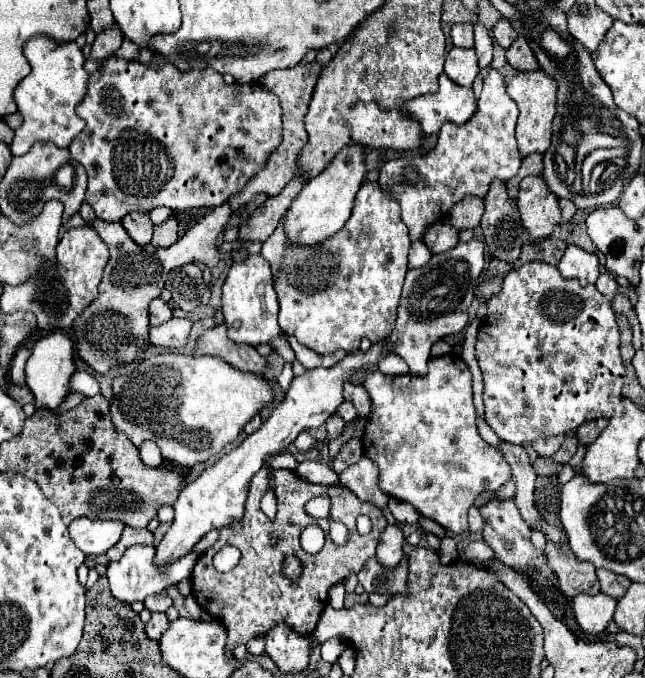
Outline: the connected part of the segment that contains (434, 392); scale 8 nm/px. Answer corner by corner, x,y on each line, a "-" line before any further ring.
449,353
449,355
443,355
443,357
431,357
429,359
429,373
423,375
423,377
419,377
419,375
395,375
395,377
391,377
391,375
383,375
381,371
365,371
365,375
361,379
361,387
369,393
369,399
371,399
371,413
367,417
361,441
363,441
365,455
379,467
379,489
385,491
393,499
411,503
417,509
419,515
423,515
423,517
439,523
447,531
453,531
457,535
461,535
463,531
467,531
467,511
469,511
469,507
475,503
475,499
483,491
497,491
503,483
507,483
511,479
511,469
509,469
507,461
503,459
503,455
499,455
497,447
491,447
489,443
485,443
481,439
481,435
477,433
477,425
475,425
477,413
475,413
475,405
473,405
471,371
465,365
465,361
459,355
455,355
455,353

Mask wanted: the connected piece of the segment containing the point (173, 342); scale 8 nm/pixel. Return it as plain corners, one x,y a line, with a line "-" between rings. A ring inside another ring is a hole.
173,317
173,319
167,321
165,325
161,325
161,327
151,327
151,329
149,329
151,343
153,343
153,345
161,345
161,347
169,347
169,349
183,347
183,345
187,343
191,325
193,325
191,319
177,319
177,317

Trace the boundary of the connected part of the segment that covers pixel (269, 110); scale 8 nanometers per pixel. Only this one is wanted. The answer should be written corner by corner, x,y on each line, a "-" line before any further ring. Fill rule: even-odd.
107,57
103,61
103,65
95,73
89,75
87,93
79,101
75,111
85,121
85,129
73,139
73,143
69,145
69,153
87,171
89,185
87,185
85,201
95,209
95,215
103,221
121,221
131,211
149,213
155,207
167,207
167,209
173,209
173,211
185,211
185,209
195,209
195,207
219,207
231,195
241,191
243,185
247,185
249,179
265,167
269,155
275,151
275,147
279,147
281,133
283,133
279,99
275,95
263,91
259,87
259,83
253,83
253,85
251,83
249,85
241,85
241,83
225,85
223,77
215,71
187,71
187,73
181,73
177,67
171,67
171,63
167,63
167,59
163,59
163,57
155,57
151,65
143,65
139,61
127,61
127,59
121,59
121,57

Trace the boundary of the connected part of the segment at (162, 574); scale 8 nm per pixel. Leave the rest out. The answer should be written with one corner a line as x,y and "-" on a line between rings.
137,545
137,547
127,549
119,561
107,565
107,579
109,579
109,587
111,587
111,593
113,593
115,599
119,599
123,603
129,603
129,605
135,603
135,601
145,601
145,597
163,593
171,585
175,585
181,579
191,575
195,559
197,559
197,555
193,551
183,555
181,559
177,559
173,563
167,563
167,565
159,565
155,561
155,551
157,551
155,545
149,545
149,547

